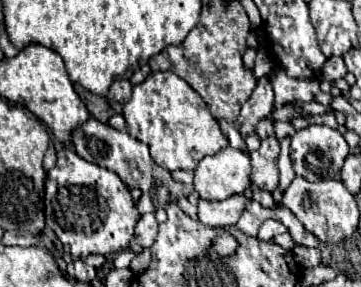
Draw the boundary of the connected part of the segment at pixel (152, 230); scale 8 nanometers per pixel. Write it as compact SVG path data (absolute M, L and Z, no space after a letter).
M146 213L140 217L138 225L136 225L136 241L142 247L152 247L158 235L158 221L154 217L154 213Z

